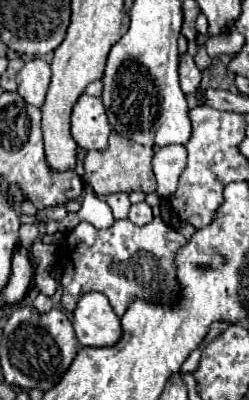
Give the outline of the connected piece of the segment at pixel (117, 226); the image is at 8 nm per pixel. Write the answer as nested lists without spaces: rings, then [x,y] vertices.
[[[154,218],[152,224],[134,226],[130,220],[116,220],[110,228],[98,230],[90,222],[80,222],[66,236],[68,262],[60,276],[62,306],[74,310],[78,298],[86,292],[102,292],[114,312],[122,316],[134,298],[150,302],[168,302],[178,294],[174,254],[186,244],[186,238],[172,230],[162,218]]]

